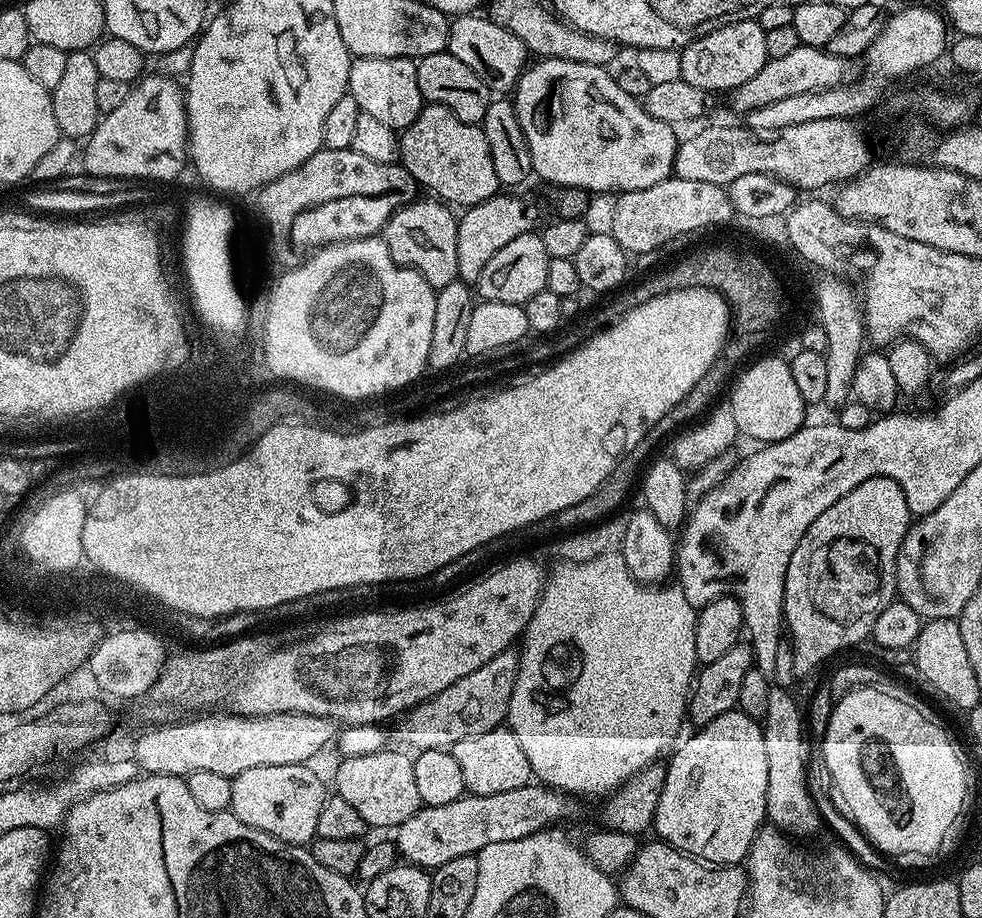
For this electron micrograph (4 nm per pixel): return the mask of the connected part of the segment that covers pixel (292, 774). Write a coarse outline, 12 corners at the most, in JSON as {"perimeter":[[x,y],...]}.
{"perimeter":[[308,764],[232,777],[231,811],[287,844],[316,836],[326,799]]}

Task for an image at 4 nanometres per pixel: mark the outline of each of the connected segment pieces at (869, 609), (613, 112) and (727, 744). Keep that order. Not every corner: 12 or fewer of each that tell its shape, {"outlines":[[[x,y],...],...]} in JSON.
{"outlines":[[[875,476],[786,566],[797,677],[871,637],[914,517]],[[540,58],[511,102],[557,189],[646,190],[677,129],[607,67]],[[739,710],[685,735],[654,832],[713,866],[765,827],[766,738]]]}

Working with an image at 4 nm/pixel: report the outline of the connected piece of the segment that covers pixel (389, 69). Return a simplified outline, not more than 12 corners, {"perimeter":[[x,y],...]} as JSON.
{"perimeter":[[355,57],[347,95],[397,130],[425,106],[416,60]]}

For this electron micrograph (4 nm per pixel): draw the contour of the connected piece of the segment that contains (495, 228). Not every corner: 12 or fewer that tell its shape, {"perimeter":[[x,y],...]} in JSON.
{"perimeter":[[497,194],[459,213],[458,277],[541,223],[520,196]]}

